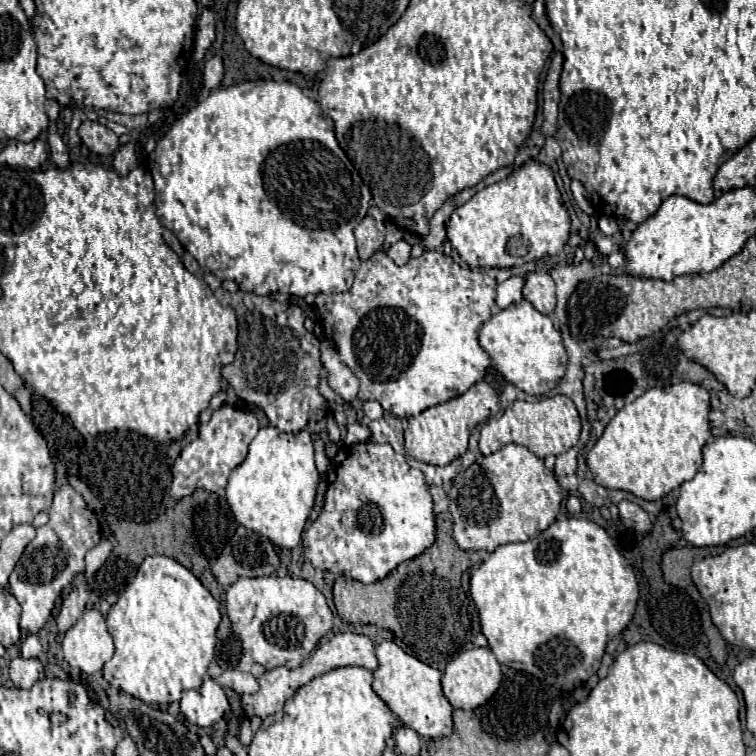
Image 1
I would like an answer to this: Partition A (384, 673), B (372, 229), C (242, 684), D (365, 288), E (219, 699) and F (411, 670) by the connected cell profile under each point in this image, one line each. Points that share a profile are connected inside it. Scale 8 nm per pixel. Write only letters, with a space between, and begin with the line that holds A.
A F
B
C
D
E

